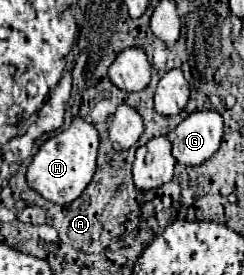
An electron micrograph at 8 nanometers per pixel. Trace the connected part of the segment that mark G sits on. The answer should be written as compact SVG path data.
M202 110L190 114L178 128L170 134L172 156L182 166L204 164L222 142L224 122L214 110Z

